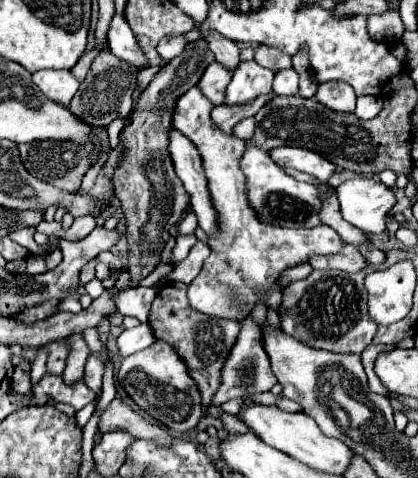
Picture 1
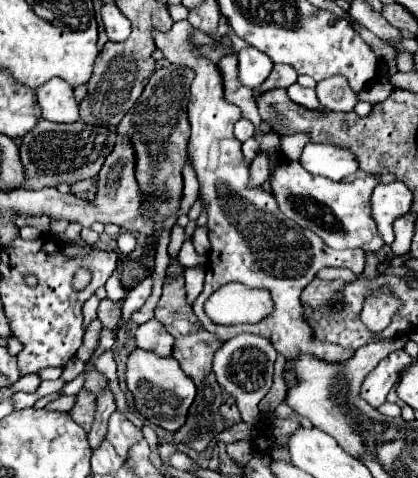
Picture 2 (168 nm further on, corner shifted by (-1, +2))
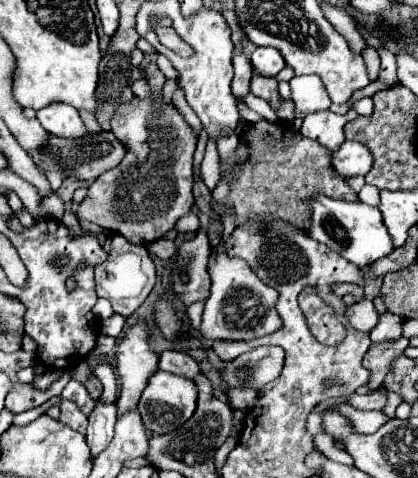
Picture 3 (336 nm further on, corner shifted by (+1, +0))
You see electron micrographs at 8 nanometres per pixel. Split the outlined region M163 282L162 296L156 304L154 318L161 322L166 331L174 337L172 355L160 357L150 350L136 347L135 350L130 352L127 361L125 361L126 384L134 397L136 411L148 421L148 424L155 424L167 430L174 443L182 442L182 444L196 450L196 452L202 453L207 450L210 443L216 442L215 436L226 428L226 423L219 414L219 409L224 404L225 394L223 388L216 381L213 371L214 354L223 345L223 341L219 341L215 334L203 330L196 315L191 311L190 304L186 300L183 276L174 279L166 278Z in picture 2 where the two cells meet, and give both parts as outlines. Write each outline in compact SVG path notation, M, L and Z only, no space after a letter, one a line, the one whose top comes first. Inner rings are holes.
M183 276L174 279L166 278L163 281L162 296L158 300L154 310L154 318L161 322L169 334L174 337L172 356L179 362L183 372L193 380L196 386L196 397L190 406L186 423L180 430L171 434L174 443L186 444L196 452L205 452L210 443L216 442L215 436L224 431L226 423L219 414L221 405L224 404L225 394L223 388L216 381L213 371L214 354L223 345L215 334L203 330L202 325L197 320L190 304L186 300L186 288Z
M136 347L125 361L126 384L134 397L136 411L150 425L160 426L168 434L180 430L187 420L187 414L196 397L196 386L192 379L183 372L174 356L160 357L150 350Z

